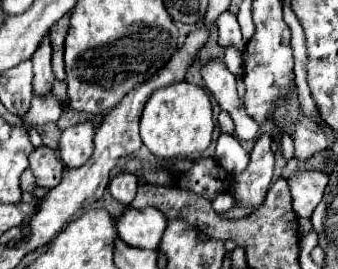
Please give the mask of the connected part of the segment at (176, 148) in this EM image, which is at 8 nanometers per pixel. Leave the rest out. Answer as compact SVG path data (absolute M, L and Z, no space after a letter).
M186 81L154 91L140 117L140 137L158 159L202 155L212 141L212 129L214 121L208 93L202 87Z

